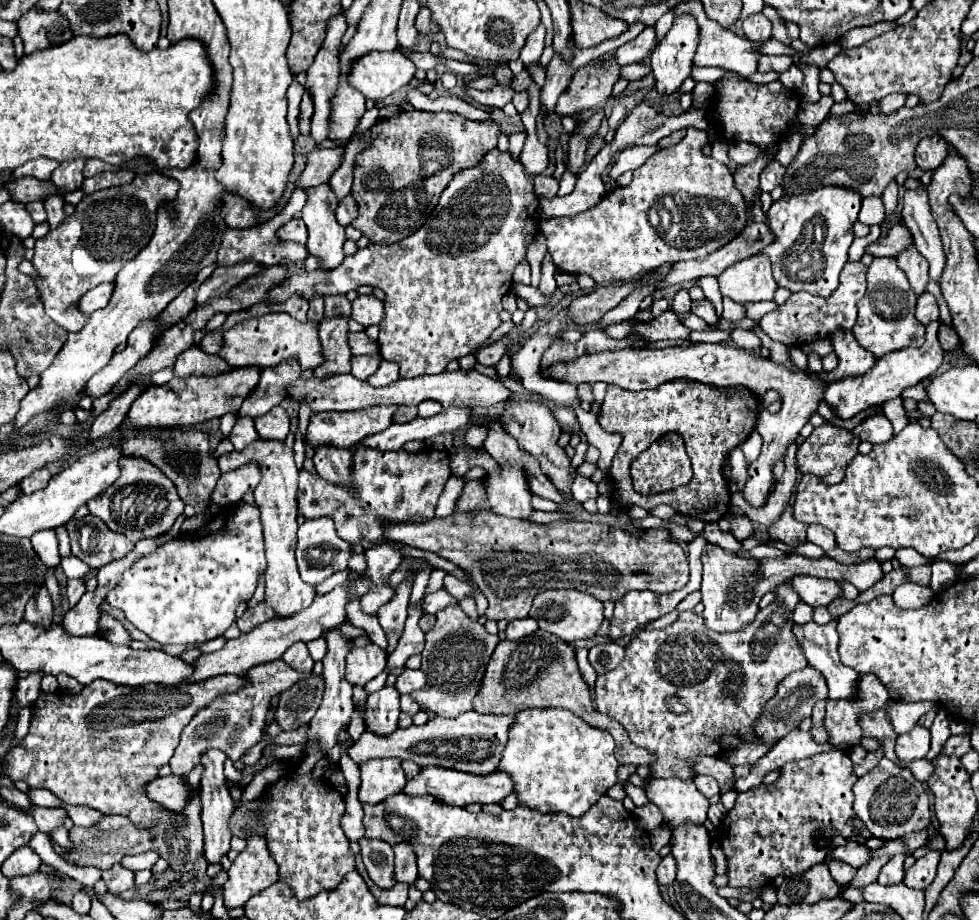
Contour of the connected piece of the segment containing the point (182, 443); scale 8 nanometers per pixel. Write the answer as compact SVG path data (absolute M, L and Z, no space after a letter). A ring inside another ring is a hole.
M124 429L128 439L120 443L126 455L144 457L150 463L158 465L170 481L174 481L178 495L190 503L196 513L204 513L210 505L212 489L216 487L216 481L220 477L220 469L216 465L216 459L208 455L208 435L202 431L180 431L180 429Z

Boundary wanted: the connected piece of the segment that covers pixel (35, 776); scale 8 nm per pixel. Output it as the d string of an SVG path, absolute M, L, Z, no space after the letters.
M216 675L196 683L182 685L146 685L146 687L128 687L112 685L110 681L92 681L80 693L38 693L38 699L32 703L32 721L28 735L20 745L12 747L4 759L4 775L12 781L24 781L30 789L48 789L58 795L64 803L86 805L98 809L104 815L124 815L134 821L136 827L152 827L160 821L172 821L172 825L186 825L182 813L164 809L156 805L146 795L148 781L154 781L160 767L170 761L174 749L180 741L182 729L190 723L196 711L210 705L224 693L236 693L236 689L248 683L248 675Z

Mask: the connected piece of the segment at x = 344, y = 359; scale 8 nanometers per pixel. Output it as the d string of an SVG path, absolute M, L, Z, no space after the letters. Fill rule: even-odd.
M322 317L320 321L320 343L326 355L326 363L320 365L314 375L326 377L334 373L348 373L352 353L348 349L348 319L350 317Z

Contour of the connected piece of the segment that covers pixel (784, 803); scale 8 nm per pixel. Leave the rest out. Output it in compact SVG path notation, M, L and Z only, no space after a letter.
M844 751L818 753L814 757L792 761L782 767L782 775L772 785L758 785L750 791L738 793L734 809L722 819L722 835L718 827L718 841L728 857L730 887L760 887L778 875L800 875L810 867L828 859L828 853L851 841L866 842L872 835L852 809L852 785L858 777L852 771L852 761Z

